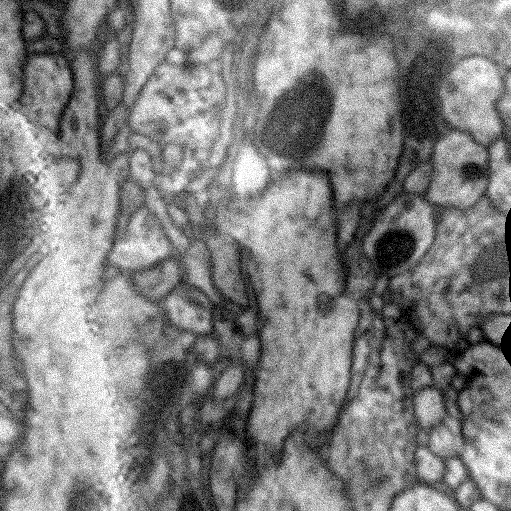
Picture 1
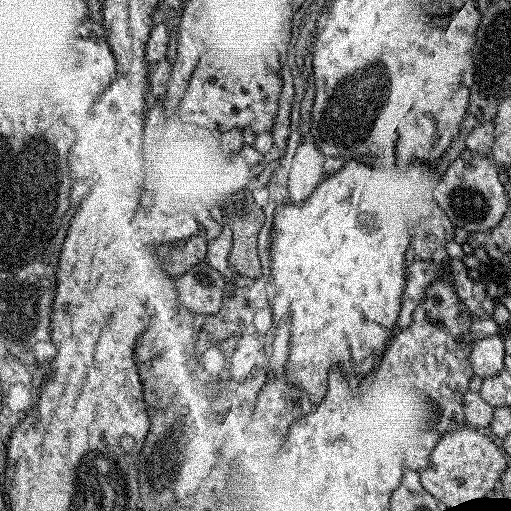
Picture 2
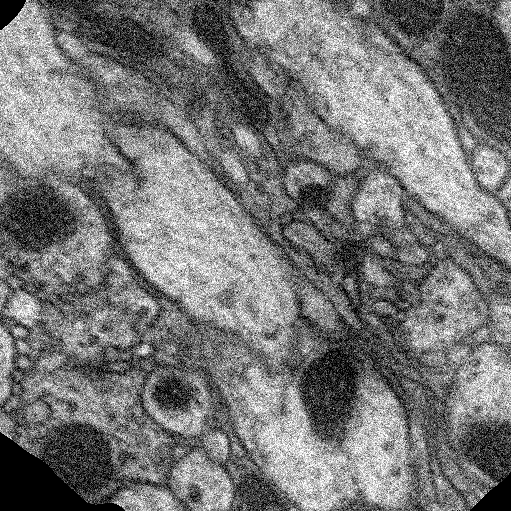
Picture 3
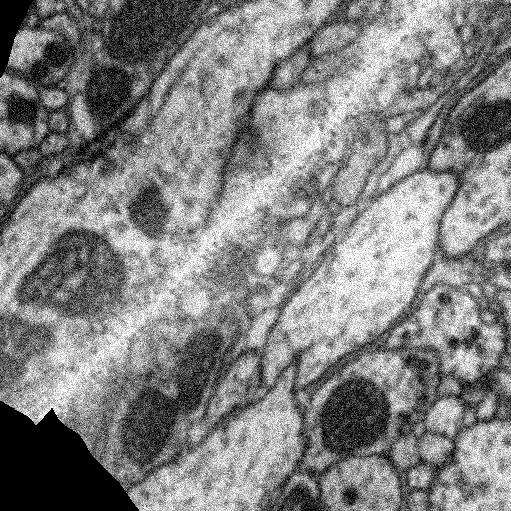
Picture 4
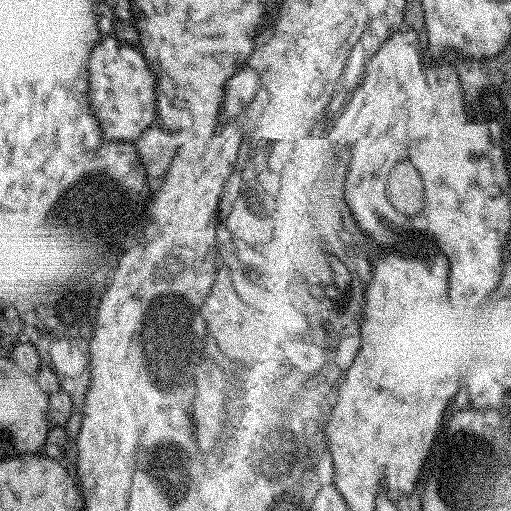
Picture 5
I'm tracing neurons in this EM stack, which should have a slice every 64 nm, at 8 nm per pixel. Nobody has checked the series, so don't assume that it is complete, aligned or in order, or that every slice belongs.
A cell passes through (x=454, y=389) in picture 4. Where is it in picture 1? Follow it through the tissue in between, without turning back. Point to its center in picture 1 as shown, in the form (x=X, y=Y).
(x=421, y=377)

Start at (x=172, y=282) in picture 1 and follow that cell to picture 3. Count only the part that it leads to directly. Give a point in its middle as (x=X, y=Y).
(x=343, y=189)

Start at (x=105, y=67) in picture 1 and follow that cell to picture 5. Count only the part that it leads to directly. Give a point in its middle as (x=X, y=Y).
(x=243, y=86)

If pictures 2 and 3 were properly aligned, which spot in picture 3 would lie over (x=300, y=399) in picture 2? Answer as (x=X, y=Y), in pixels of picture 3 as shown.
(x=135, y=129)

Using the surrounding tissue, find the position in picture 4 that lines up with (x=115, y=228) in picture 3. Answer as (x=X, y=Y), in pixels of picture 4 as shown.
(x=356, y=349)

